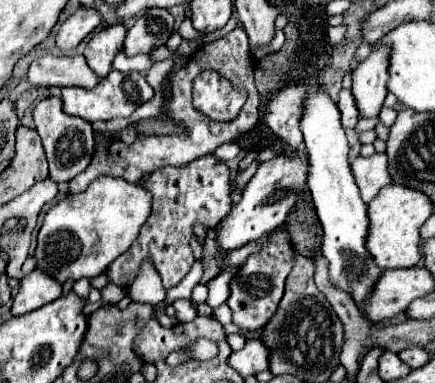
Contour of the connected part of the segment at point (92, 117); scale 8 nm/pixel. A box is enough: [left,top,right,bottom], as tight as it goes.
[63,71,153,123]

